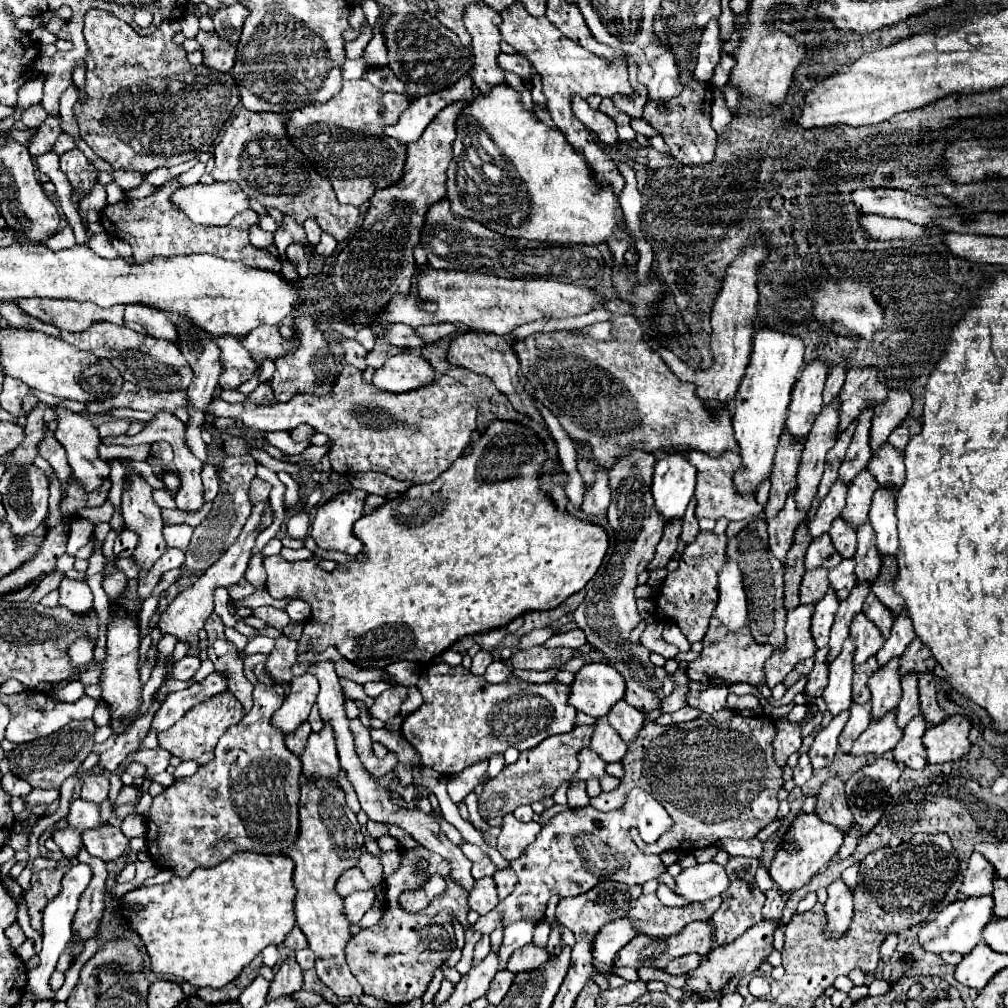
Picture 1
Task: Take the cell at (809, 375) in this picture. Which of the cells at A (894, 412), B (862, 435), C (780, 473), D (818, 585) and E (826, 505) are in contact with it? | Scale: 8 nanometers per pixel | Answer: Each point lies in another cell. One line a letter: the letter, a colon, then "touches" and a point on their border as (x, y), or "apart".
A: apart
B: apart
C: touches (793, 435)
D: apart
E: apart

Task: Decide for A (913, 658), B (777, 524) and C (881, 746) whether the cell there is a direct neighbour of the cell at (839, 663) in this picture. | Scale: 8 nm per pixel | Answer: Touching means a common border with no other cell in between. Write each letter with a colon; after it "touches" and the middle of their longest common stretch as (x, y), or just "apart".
A: apart
B: apart
C: apart

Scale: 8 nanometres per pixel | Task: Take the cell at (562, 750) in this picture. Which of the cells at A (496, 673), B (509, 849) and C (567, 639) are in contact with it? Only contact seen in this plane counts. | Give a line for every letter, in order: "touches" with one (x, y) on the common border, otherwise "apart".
A: apart
B: touches (504, 817)
C: apart

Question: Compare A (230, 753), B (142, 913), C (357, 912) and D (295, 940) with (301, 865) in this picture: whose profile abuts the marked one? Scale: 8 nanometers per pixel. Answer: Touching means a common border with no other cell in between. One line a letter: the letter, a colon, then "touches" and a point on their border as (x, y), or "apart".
A: touches (297, 811)
B: touches (293, 870)
C: touches (343, 913)
D: touches (303, 933)

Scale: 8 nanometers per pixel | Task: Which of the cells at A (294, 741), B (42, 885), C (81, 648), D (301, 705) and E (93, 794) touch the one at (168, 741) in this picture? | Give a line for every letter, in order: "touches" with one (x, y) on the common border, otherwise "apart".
A: apart
B: apart
C: apart
D: apart
E: apart

